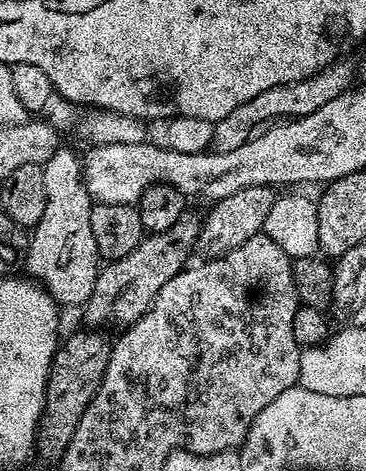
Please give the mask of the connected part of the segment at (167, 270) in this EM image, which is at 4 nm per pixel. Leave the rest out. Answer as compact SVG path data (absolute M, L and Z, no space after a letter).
M185 209L182 217L170 225L170 229L157 235L145 234L134 253L126 253L126 257L105 262L96 275L91 297L83 304L84 323L92 329L103 328L103 323L108 322L131 325L145 315L154 297L158 297L162 285L184 270L189 262L188 254L193 254L201 222L201 212Z

